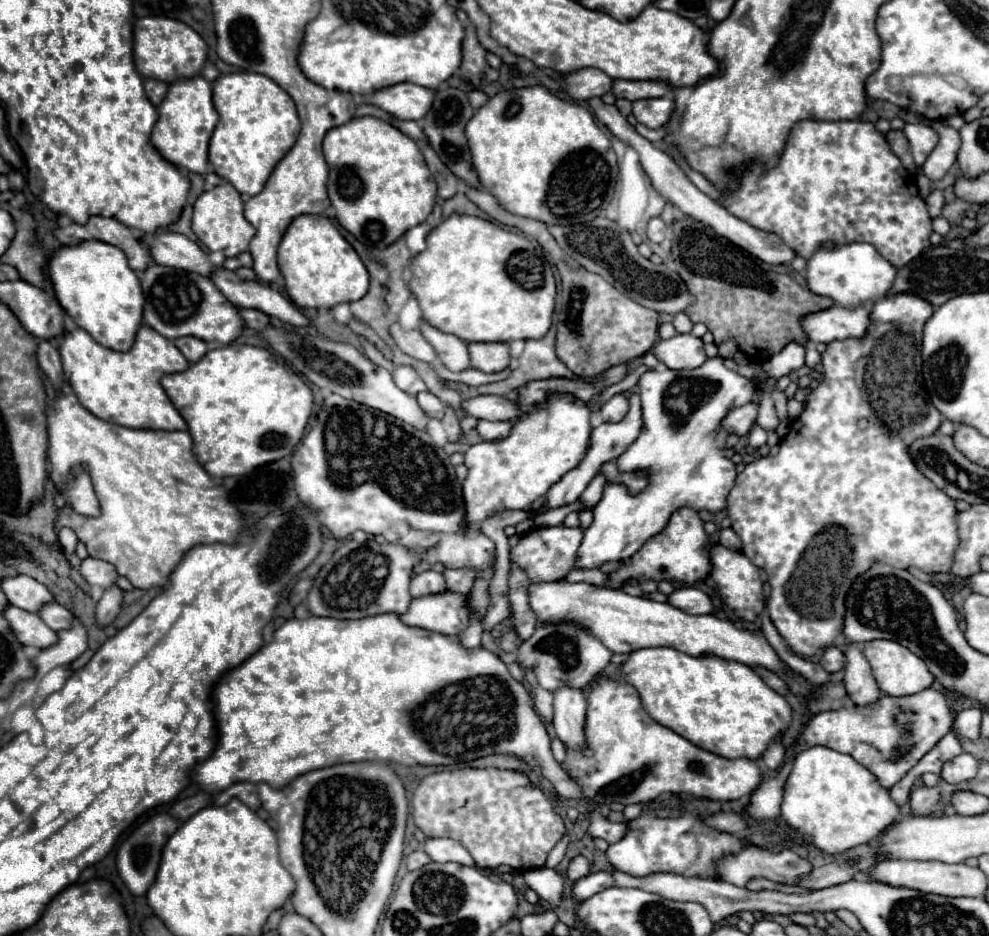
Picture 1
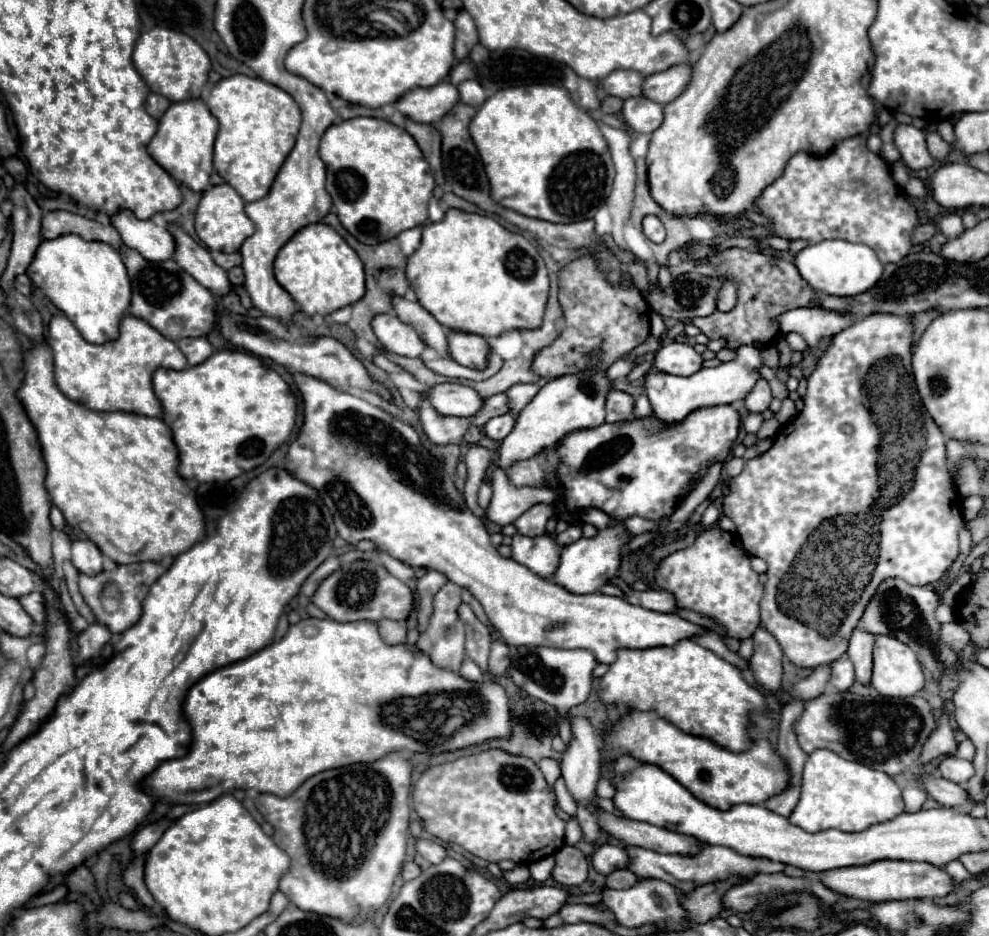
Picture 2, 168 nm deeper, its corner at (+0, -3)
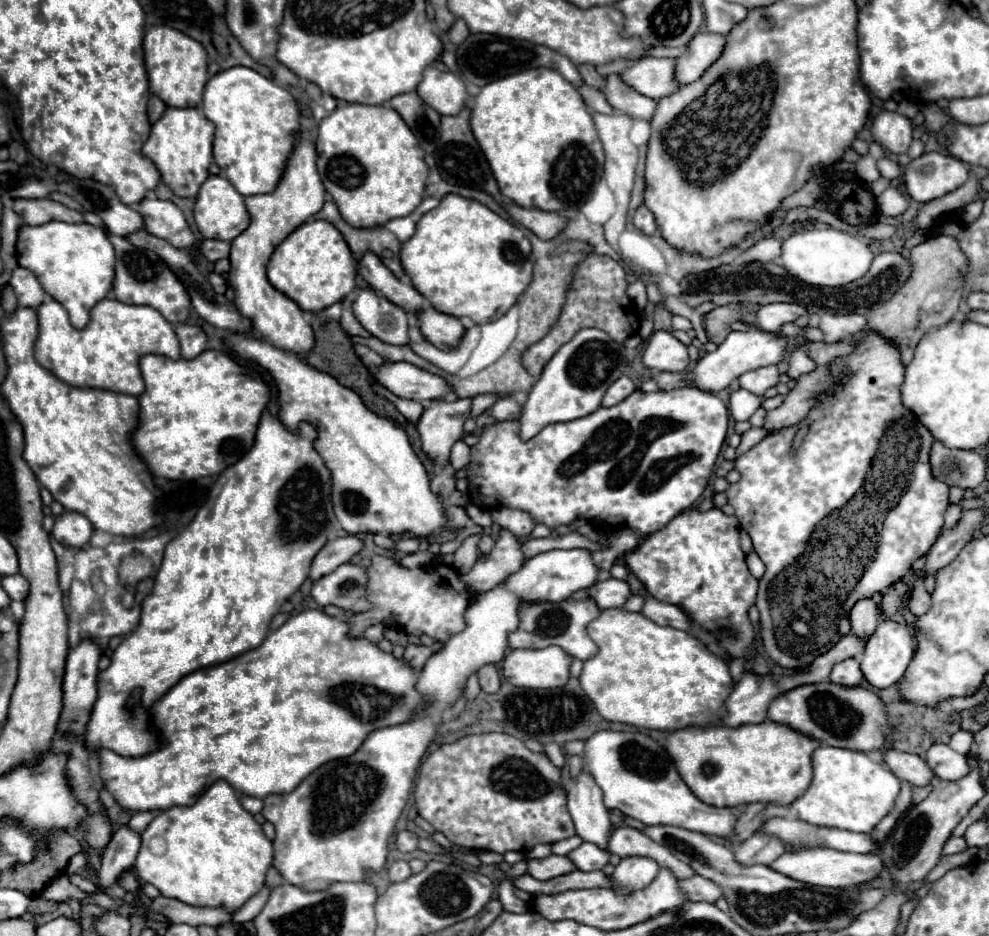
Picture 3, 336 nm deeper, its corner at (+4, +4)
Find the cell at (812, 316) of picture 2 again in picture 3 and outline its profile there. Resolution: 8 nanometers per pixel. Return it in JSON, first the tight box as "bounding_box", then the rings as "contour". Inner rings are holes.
{"bounding_box":[755,304,809,332],"contour":[[[767,304],[767,306],[761,306],[755,316],[761,330],[777,332],[783,324],[795,322],[799,316],[805,316],[805,314],[809,312],[799,304]]]}

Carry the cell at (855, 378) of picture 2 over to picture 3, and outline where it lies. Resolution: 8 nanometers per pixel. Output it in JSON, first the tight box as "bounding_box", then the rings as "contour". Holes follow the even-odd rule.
{"bounding_box":[725,332,949,670],"contour":[[[863,332],[855,348],[847,356],[835,358],[827,370],[831,374],[829,394],[817,398],[811,412],[799,424],[769,434],[749,452],[741,454],[735,462],[735,470],[741,474],[741,480],[725,490],[727,502],[735,508],[735,518],[739,520],[739,526],[747,530],[747,534],[753,540],[757,556],[765,562],[765,574],[759,580],[759,594],[757,594],[757,608],[761,614],[761,638],[765,644],[765,652],[779,666],[793,670],[807,668],[813,662],[813,658],[831,650],[843,636],[851,632],[849,612],[855,606],[855,602],[873,598],[893,582],[899,582],[911,570],[911,564],[923,558],[931,550],[931,546],[943,532],[943,516],[949,508],[949,486],[935,480],[929,464],[929,452],[935,438],[917,420],[917,416],[901,402],[901,384],[903,384],[905,366],[901,362],[899,346],[895,344],[895,340],[879,336],[879,332]]]}

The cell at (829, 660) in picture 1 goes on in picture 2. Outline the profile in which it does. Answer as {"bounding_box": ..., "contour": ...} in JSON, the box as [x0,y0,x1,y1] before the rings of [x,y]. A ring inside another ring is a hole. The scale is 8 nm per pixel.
{"bounding_box":[831,657,855,691],"contour":[[[845,657],[837,659],[835,663],[831,663],[833,673],[831,673],[831,685],[837,687],[839,691],[847,691],[853,683],[855,683],[855,669],[853,663]]]}

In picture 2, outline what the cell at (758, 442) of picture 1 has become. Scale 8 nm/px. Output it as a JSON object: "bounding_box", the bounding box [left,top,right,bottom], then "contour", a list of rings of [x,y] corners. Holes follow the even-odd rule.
{"bounding_box":[743,413,763,433],"contour":[[[747,413],[743,419],[743,427],[747,433],[757,433],[761,423],[763,423],[763,417],[759,413]]]}

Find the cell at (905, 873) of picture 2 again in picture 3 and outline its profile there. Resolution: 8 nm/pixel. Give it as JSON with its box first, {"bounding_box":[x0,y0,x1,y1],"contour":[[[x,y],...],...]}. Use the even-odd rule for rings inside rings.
{"bounding_box":[771,848,883,888],"contour":[[[809,848],[803,852],[785,852],[771,864],[771,868],[811,886],[853,888],[865,882],[873,882],[883,870],[883,860],[877,854],[847,854],[831,848]]]}

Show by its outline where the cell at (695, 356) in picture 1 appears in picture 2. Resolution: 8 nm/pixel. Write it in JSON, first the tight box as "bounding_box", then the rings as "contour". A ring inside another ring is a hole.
{"bounding_box":[655,341,703,375],"contour":[[[671,341],[655,353],[655,367],[671,375],[693,375],[701,369],[703,357],[687,343]]]}

